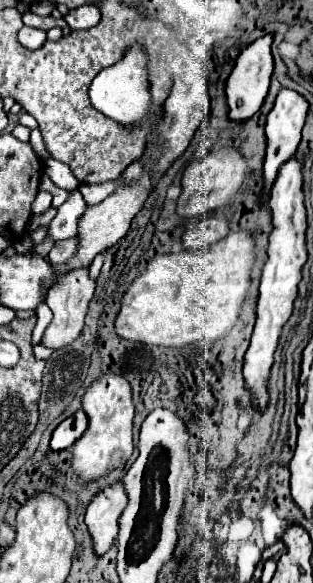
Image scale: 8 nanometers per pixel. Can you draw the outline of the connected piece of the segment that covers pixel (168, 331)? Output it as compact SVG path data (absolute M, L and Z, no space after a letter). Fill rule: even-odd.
M231 231L221 241L213 243L207 249L181 251L153 257L145 271L131 283L123 293L121 311L115 317L115 333L127 341L137 341L157 347L185 347L197 341L217 341L227 331L233 329L239 317L241 303L249 289L249 273L255 261L253 255L255 237L253 231Z

